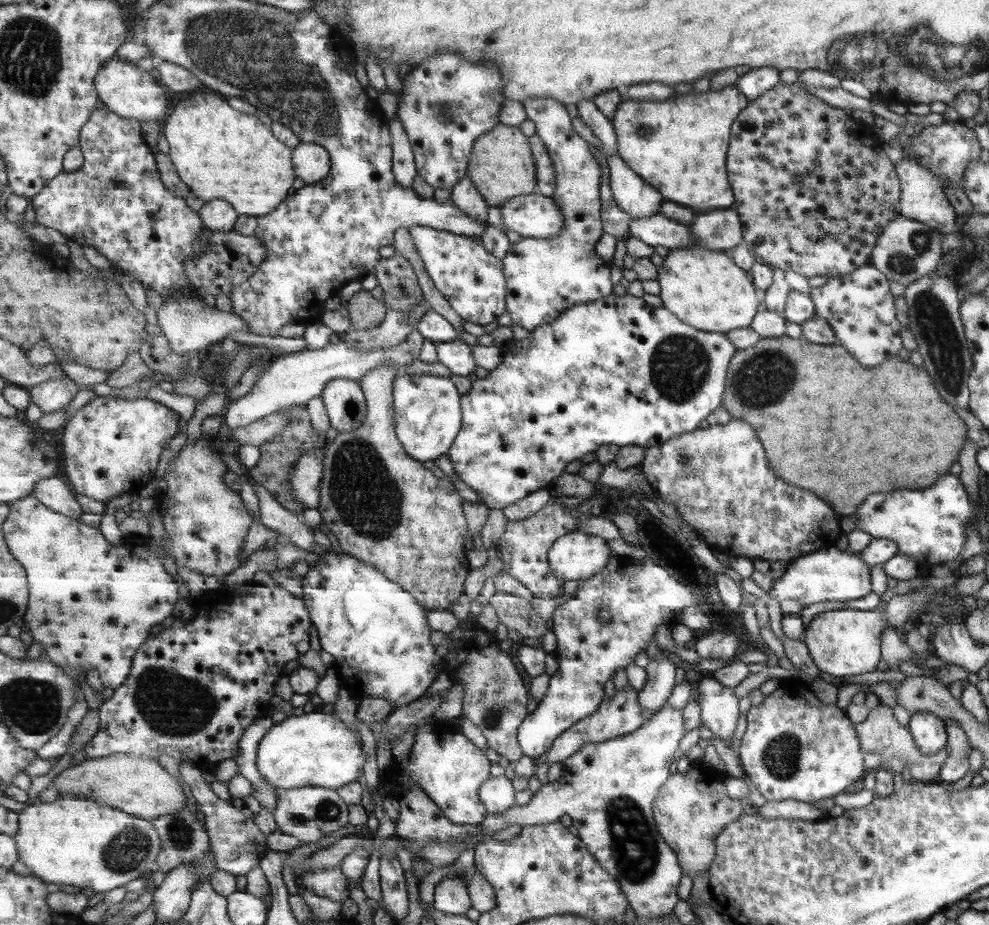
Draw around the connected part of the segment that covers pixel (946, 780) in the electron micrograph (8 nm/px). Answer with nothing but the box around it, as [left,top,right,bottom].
[939,718,973,784]

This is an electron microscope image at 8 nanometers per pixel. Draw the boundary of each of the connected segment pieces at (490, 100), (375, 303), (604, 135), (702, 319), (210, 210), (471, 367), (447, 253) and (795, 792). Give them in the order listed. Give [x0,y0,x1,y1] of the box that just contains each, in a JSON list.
[[396,53,505,189],[347,288,388,330],[576,100,617,157],[658,247,757,333],[199,200,240,234],[434,338,476,377],[409,226,508,326],[738,685,864,804]]

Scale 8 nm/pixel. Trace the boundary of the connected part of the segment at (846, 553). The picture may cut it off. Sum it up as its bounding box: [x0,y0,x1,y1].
[766,546,872,608]

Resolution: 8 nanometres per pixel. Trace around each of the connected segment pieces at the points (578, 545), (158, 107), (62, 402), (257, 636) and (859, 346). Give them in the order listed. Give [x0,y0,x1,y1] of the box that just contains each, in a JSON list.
[[549,530,610,583],[96,58,166,123],[32,378,80,414],[84,582,313,772],[809,264,900,366]]

